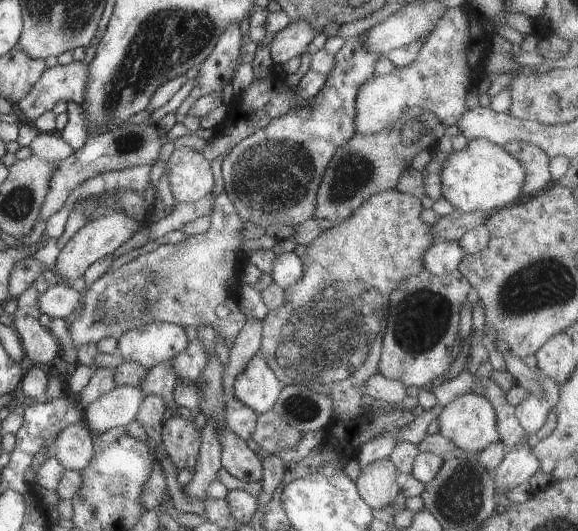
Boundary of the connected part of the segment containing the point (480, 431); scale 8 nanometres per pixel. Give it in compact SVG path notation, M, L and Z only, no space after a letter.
M471 392L457 396L441 410L438 420L440 433L469 455L480 452L490 443L501 442L497 429L497 414L491 402L479 394Z

